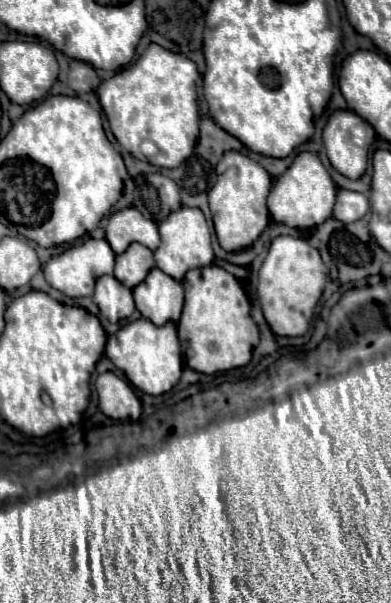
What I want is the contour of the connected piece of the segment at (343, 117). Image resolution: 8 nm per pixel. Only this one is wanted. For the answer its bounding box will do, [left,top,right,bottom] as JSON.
[322,109,374,179]

